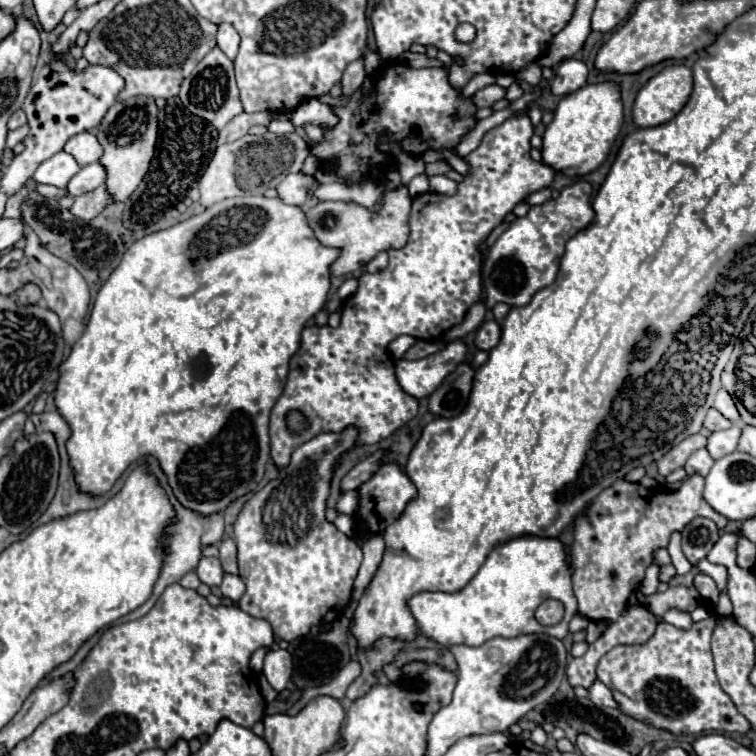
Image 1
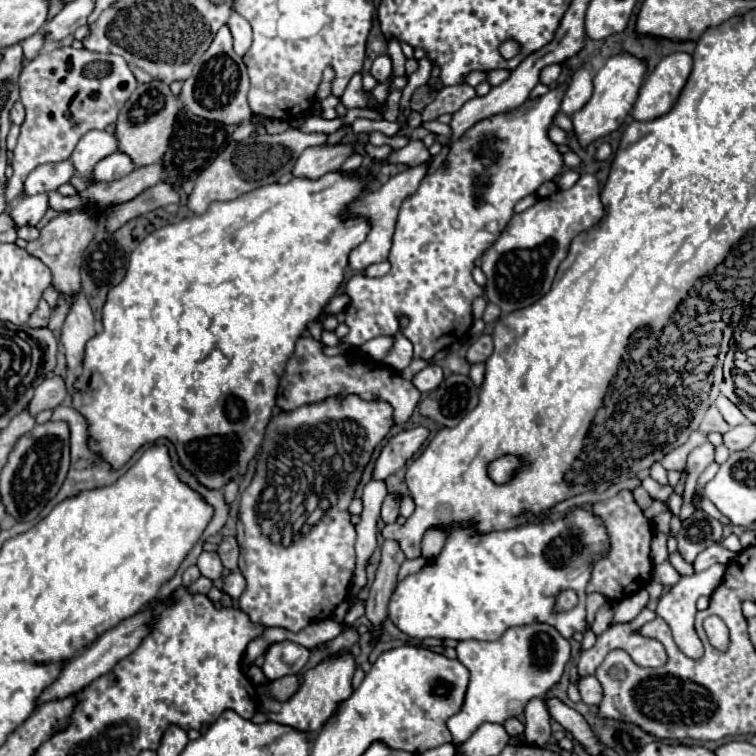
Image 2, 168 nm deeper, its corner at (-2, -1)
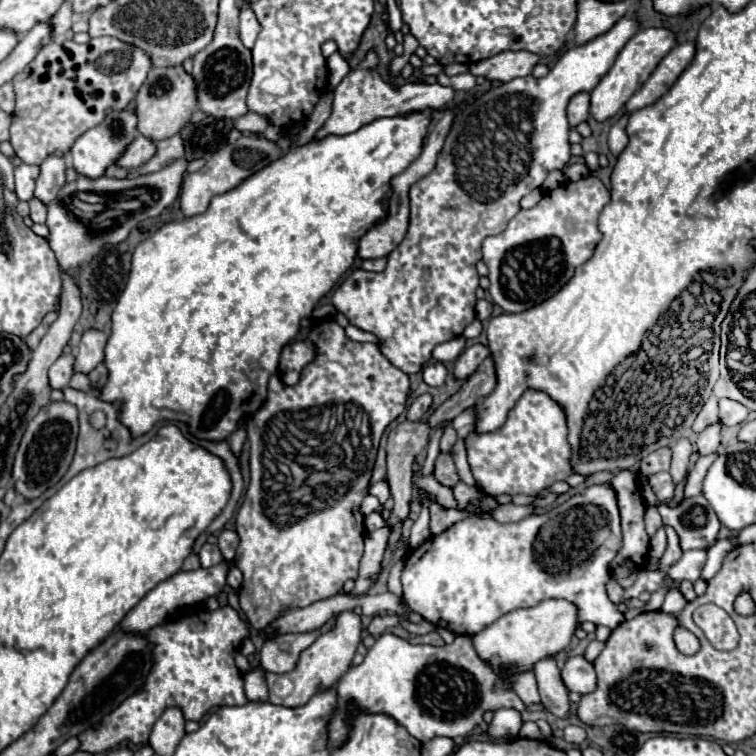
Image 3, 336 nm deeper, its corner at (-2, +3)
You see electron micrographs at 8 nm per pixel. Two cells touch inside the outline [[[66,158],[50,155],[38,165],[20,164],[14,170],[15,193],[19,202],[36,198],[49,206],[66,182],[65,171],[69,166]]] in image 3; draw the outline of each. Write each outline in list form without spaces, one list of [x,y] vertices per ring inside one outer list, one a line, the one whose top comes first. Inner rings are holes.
[[[50,155],[40,164],[40,176],[35,181],[34,196],[39,202],[49,206],[58,196],[66,182],[65,171],[69,166],[66,158]]]
[[[20,164],[14,170],[15,193],[19,202],[30,202],[34,196],[35,181],[40,176],[38,165]]]

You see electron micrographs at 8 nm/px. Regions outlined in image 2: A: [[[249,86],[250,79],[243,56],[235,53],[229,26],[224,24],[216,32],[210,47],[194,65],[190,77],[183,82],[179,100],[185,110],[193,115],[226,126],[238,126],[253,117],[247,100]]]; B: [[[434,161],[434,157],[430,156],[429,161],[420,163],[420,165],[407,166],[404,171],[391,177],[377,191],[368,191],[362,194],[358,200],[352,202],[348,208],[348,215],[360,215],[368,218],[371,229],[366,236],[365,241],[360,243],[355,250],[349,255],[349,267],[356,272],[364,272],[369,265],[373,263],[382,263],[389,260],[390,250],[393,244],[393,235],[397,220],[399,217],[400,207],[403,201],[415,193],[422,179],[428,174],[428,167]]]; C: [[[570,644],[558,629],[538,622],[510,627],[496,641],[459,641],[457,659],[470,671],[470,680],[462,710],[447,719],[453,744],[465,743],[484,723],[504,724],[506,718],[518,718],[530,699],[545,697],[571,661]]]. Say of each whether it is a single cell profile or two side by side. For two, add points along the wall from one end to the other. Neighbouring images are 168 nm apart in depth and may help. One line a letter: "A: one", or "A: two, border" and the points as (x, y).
A: one
B: one
C: one

